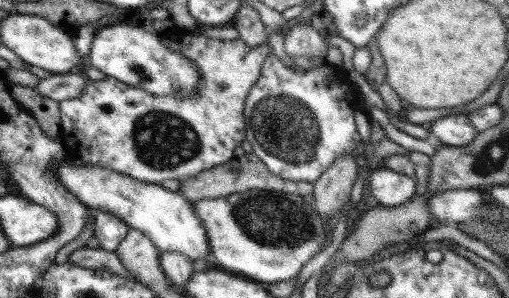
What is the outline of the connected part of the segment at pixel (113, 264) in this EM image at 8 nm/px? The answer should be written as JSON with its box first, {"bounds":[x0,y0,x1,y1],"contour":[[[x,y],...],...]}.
{"bounds":[67,246,135,280],"contour":[[[87,246],[77,248],[67,258],[68,262],[79,265],[82,268],[99,269],[105,268],[118,276],[124,276],[135,280],[125,266],[118,259],[114,251],[102,250],[97,248],[89,248]]]}

